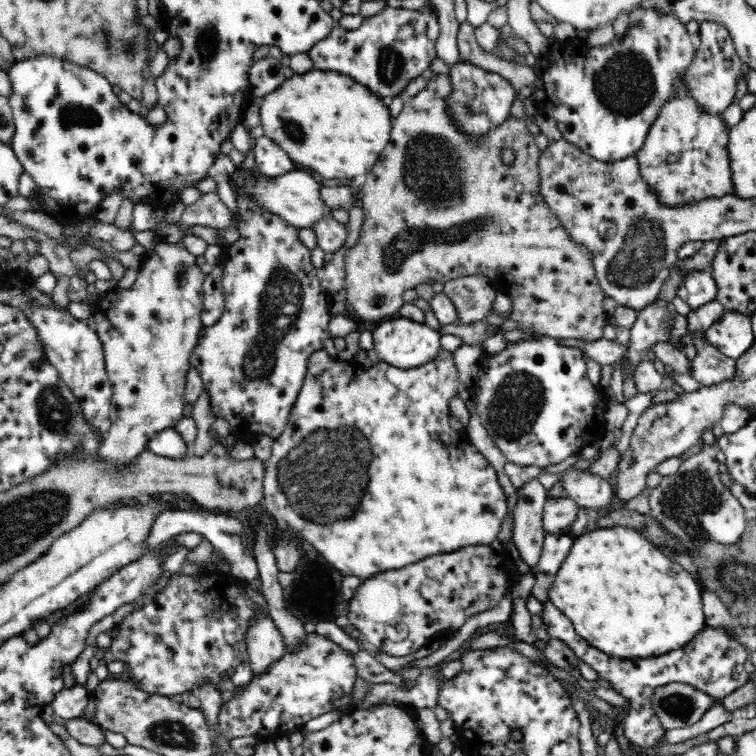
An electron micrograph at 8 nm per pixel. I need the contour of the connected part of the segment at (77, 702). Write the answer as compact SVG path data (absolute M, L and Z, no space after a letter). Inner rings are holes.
M76 683L57 692L50 704L54 714L69 719L80 717L89 699L90 692L85 685Z

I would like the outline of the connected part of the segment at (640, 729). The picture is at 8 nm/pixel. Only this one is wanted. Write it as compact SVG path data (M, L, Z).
M544 603L545 609L541 618L548 625L547 631L551 637L559 638L568 644L586 664L596 670L600 678L606 678L613 684L616 692L631 700L631 707L626 717L624 734L629 738L632 746L639 744L643 748L657 742L664 735L665 730L659 725L657 718L652 714L649 698L657 686L670 684L674 681L682 681L694 685L714 697L726 696L733 690L741 687L754 677L743 666L744 660L750 657L749 651L741 647L724 633L715 631L706 625L706 628L686 646L680 650L674 650L654 658L618 658L608 656L597 648L590 646L588 641L572 630L572 622L560 614L560 610L554 610L554 605Z

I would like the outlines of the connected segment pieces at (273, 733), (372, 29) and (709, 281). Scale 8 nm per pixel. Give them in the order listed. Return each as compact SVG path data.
M306 633L301 641L290 649L286 647L279 659L267 666L264 672L254 673L246 684L236 685L231 692L223 693L217 712L217 726L228 738L252 736L261 740L288 738L296 732L304 732L303 726L312 718L330 712L334 702L352 692L358 680L354 654L339 644L316 633Z
M387 6L374 17L364 17L358 29L347 30L344 27L335 26L330 34L312 46L308 53L312 57L316 69L333 70L348 75L384 98L388 95L398 95L408 82L428 69L429 62L437 56L435 42L439 36L439 30L436 17L432 17L430 13L420 13L404 7Z
M709 270L690 272L682 278L677 296L680 297L691 310L704 306L716 299L717 286Z

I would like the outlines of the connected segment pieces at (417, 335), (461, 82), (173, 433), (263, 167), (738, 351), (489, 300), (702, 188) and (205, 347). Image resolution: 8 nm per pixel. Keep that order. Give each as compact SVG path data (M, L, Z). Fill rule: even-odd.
M389 317L381 320L371 334L376 353L381 361L401 369L419 367L432 361L432 358L438 354L438 350L441 348L441 336L438 335L437 330L429 328L426 324L413 322L412 319L408 318Z
M458 62L448 65L448 72L454 92L448 98L448 112L457 124L470 135L480 136L493 126L500 125L510 115L512 104L517 100L512 83L499 72L487 70L474 63Z
M169 426L161 430L150 442L148 442L148 451L154 455L168 459L184 459L190 455L189 438L178 432L178 429Z
M258 133L253 139L255 169L266 177L277 177L294 171L297 165L270 137Z
M726 310L722 318L705 331L705 336L717 350L734 360L740 358L755 340L750 318L742 312Z
M462 276L443 283L443 293L452 301L456 315L458 315L453 326L462 328L462 326L486 322L497 291L490 285L490 280L485 276Z
M684 72L673 82L668 100L649 126L644 144L634 154L640 180L666 208L684 208L706 198L734 195L734 177L727 154L730 128L723 114L711 114L688 91Z
M231 183L231 187L235 194L235 210L238 210L231 213L231 226L238 230L239 238L235 242L225 244L224 246L224 257L221 264L223 269L221 284L224 289L226 307L217 324L214 324L212 327L202 328L197 347L192 350L190 365L198 369L204 386L203 393L208 395L209 408L206 411L209 411L210 415L214 416L214 419L218 417L226 420L231 426L233 433L237 435L237 439L252 446L257 442L257 433L276 439L284 432L288 416L290 416L290 412L302 391L302 386L307 376L308 362L310 362L312 354L325 350L326 341L333 338L329 330L330 317L328 308L330 297L328 292L320 285L318 267L314 266L310 259L311 250L298 237L299 228L289 225L284 218L280 217L280 214L272 213L272 211L266 209L256 197L252 197L248 193L248 189L244 185L236 185L234 187L234 183Z

